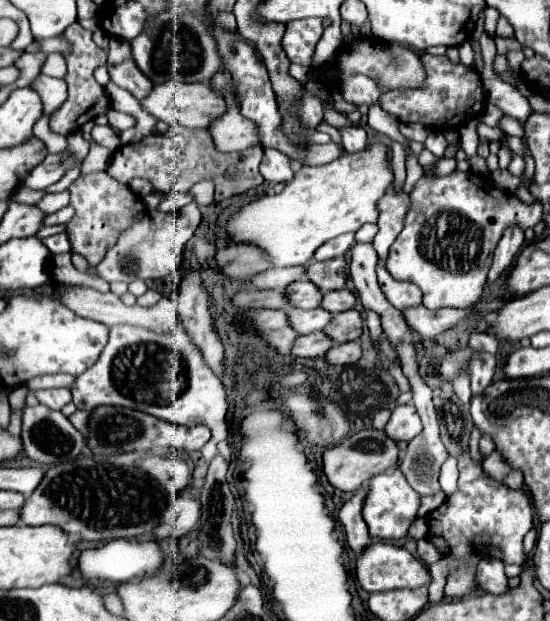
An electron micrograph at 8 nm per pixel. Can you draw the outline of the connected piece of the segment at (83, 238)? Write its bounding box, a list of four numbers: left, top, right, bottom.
[67,171,145,265]

